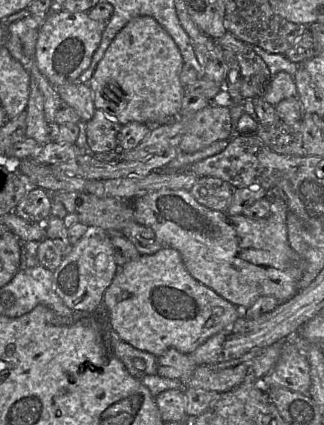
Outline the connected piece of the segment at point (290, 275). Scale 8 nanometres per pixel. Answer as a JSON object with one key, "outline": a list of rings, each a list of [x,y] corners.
{"outline":[[[161,189],[132,200],[134,221],[150,227],[165,246],[178,250],[187,271],[194,279],[236,307],[247,309],[261,296],[273,296],[279,302],[285,302],[299,292],[303,265],[300,256],[288,242],[287,205],[282,198],[272,195],[271,190],[268,191],[270,213],[259,220],[207,208],[198,203],[187,190]]]}

